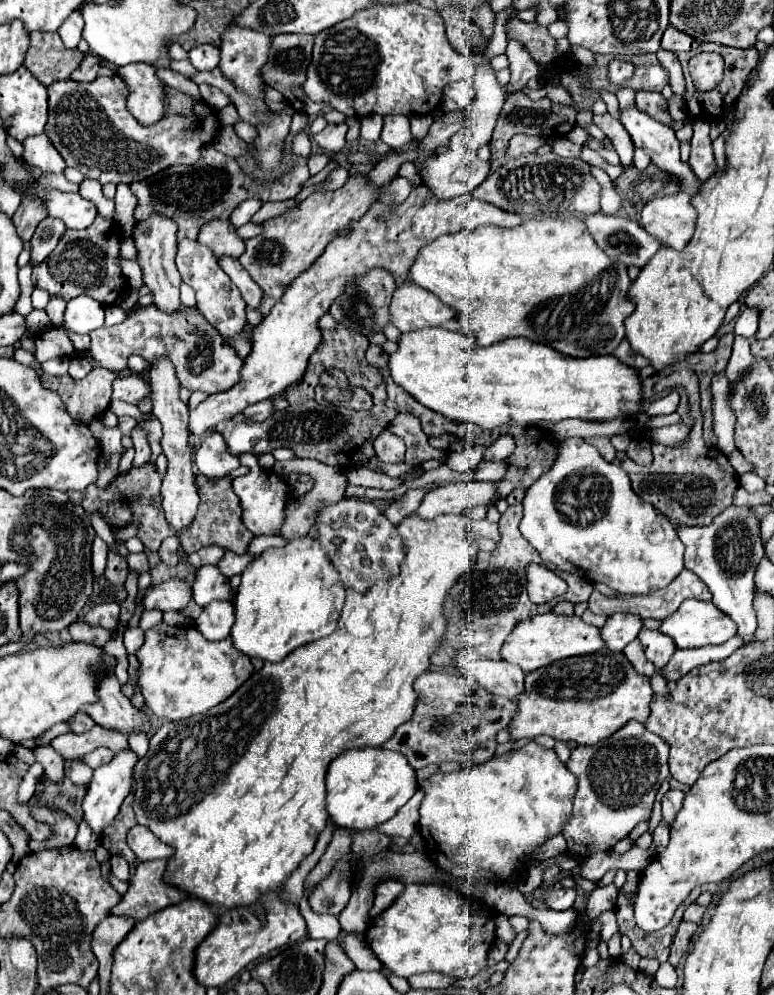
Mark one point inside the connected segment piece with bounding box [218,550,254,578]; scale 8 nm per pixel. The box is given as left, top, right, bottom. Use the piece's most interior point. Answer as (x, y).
(231, 564)

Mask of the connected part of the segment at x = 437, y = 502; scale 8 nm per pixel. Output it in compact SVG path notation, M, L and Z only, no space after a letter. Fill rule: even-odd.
M458 482L430 490L416 514L424 520L432 520L440 514L464 514L476 506L488 508L492 504L494 482Z

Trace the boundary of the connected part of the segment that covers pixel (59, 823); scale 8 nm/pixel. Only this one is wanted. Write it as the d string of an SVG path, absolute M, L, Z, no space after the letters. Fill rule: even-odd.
M38 806L34 810L34 816L38 820L46 820L50 826L56 828L56 838L52 838L48 842L40 842L40 850L44 850L44 848L62 848L62 846L70 846L74 842L78 826L68 816L60 814L60 812L52 812L50 808L38 808Z

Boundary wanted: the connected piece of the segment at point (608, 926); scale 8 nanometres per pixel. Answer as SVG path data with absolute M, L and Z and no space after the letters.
M606 910L606 912L598 914L598 916L596 916L596 920L600 922L600 938L602 938L604 942L608 942L608 940L610 940L610 936L612 936L614 932L618 932L614 910Z

